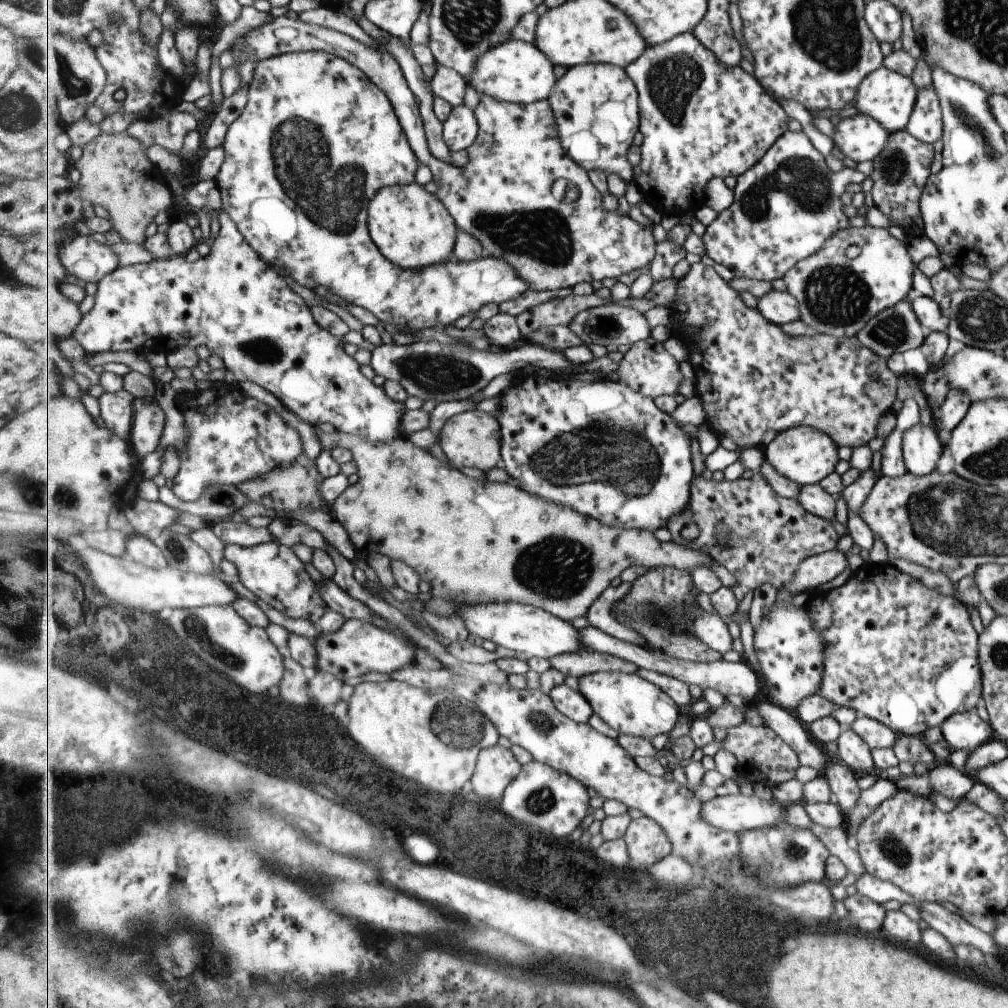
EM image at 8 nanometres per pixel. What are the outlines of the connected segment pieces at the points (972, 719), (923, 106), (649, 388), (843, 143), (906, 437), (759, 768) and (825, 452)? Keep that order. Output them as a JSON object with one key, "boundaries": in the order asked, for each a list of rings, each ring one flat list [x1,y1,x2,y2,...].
{"boundaries":[[[976,708,949,716,940,730,953,751,974,751,995,737,993,728,980,718]],[[934,87,917,92,917,99,905,129,920,142,928,144,942,138,942,111]],[[653,336,634,344,624,355,617,371,620,379,629,384,636,392,641,392,650,398,658,398,664,395,680,394,680,388,686,380,682,372,682,364,666,350,665,343,656,340]],[[865,113,842,118,834,126,832,142,847,158,854,162,874,160,888,144,890,133,886,127]],[[916,424,902,434,902,452,906,472,912,476,926,476,936,469,936,462,944,445,938,441,933,426]],[[744,722,740,726,730,726,722,750,731,752,737,758,738,773,741,776,771,786,794,780,798,768,803,765,798,752,776,730,765,724,754,726,750,722]],[[799,426,779,435,769,447,765,448,765,452,774,468,778,468,790,480,806,486,820,483,834,472,839,461,838,449,837,443,829,434,820,432,817,428]]]}

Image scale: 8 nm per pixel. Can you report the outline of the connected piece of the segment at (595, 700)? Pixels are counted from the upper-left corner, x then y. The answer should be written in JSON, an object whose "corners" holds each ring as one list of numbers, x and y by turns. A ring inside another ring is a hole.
{"corners":[[596,672,579,679,579,686,579,690,586,695,595,712,622,735,652,740,660,734,670,734,678,726,678,720,682,714,682,708,678,702,654,682,638,676,638,673]]}

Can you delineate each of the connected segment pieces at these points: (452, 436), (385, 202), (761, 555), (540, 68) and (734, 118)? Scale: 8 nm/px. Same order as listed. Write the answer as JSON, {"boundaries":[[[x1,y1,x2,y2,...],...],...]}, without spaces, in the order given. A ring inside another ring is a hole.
{"boundaries":[[[474,408,474,410,455,416,448,424,445,424,439,439,450,462,458,469,476,467,484,472,490,472,496,467,503,466,502,448,505,436,502,434,501,420,498,420,495,413]],[[420,183,406,186,393,186,378,192,370,205,370,230,377,245,394,264,406,270,418,270,446,264,456,257,458,234,461,229,449,208,438,198,436,193,428,192]],[[762,471,755,472,752,478,735,481,724,478,721,482,706,480,700,475,694,479,690,510,677,516,669,530,674,542,706,550,710,556,714,556,745,590,755,590,769,583,779,591,794,580,806,559,838,546,840,534,836,534,836,530,832,532,832,522,822,520,822,517,818,518,813,513,808,514,806,510,799,499,782,496],[690,523,700,528,700,536,694,541,682,536,682,530],[722,524,735,527,728,548,720,540]],[[513,38,481,56,478,68,468,82,481,95,488,94,496,100,528,105,550,99,561,77,559,73,558,66,536,43]],[[694,31,681,34,674,38,674,40,659,44,658,46,649,46,645,54,636,62,630,64,626,69,630,73,630,76,633,77,641,93,641,132,644,135,644,142,642,144,643,159,640,166,635,166,637,175,634,181,644,193,646,201,664,214,680,216,692,212,698,213,708,204,707,188,708,184,710,184,714,178,728,178,728,176,732,176,732,178,736,177,738,179,740,176,745,175,746,172,752,170,756,164,760,164,762,158,770,152,770,148,772,148,786,132,791,130,790,120,792,117,790,113,786,112,786,108,782,106,781,101,777,101,766,92,767,90,762,86,757,75,752,76,752,74,746,72,742,66,728,66,728,64,724,64,724,62,721,61,721,57,713,50,710,50,710,48,702,42,701,37]]]}

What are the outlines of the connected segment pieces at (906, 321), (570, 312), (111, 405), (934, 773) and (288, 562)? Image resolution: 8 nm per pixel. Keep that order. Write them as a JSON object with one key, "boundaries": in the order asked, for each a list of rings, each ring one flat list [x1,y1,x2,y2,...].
{"boundaries":[[[902,298,898,304,874,315,855,337,858,345,866,346,886,359,896,352,918,348,925,338,922,324,908,298]],[[570,294,566,298,554,298,550,302,540,304,518,316,523,336,530,339,532,332,544,326,572,326,578,314,592,308,611,304,614,298,602,298,596,295]],[[128,392,108,393,100,398,101,414,110,429,131,443,134,432,134,396]],[[951,764,938,767,932,766,932,768,929,768,927,776,930,779,932,791,934,793,938,792,938,794,942,794,950,800,964,798,976,781]],[[266,542,252,547,227,545,226,556,238,565,238,581,252,591,258,599,271,604,274,608,300,620,322,620,330,609,326,598,322,596,318,584,306,570,306,562,296,554,294,547,279,543]]]}

